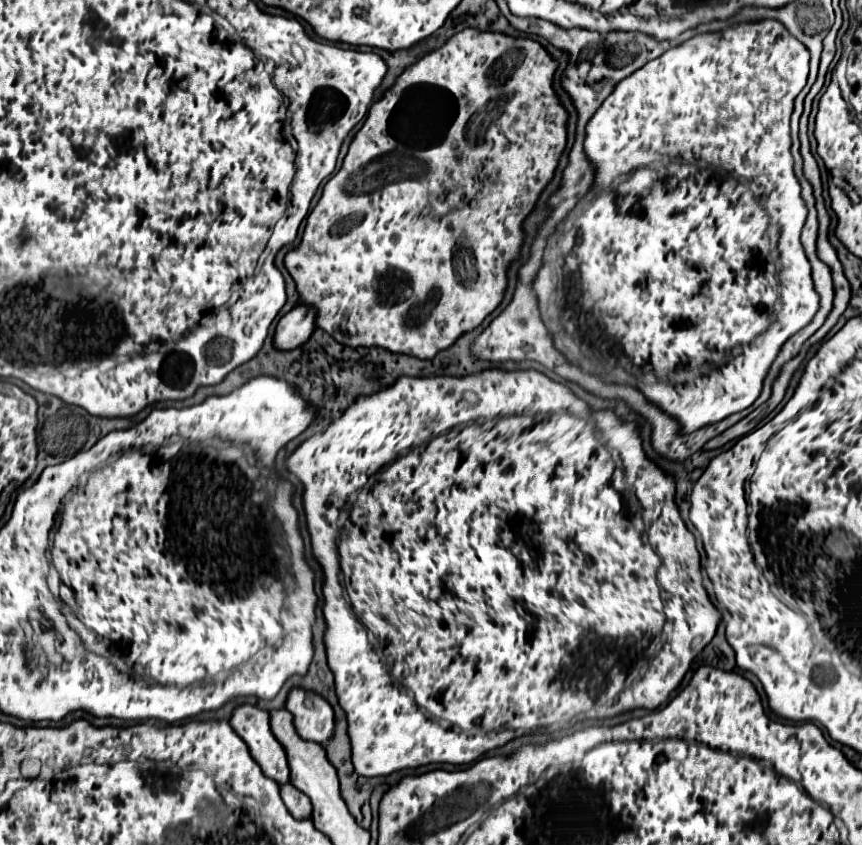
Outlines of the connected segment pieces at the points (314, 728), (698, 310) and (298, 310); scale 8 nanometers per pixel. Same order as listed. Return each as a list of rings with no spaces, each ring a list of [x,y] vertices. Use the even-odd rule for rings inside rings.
[[[293,689],[287,697],[285,709],[293,715],[293,725],[305,741],[317,741],[323,745],[335,733],[333,709],[317,693]]]
[[[777,21],[741,23],[741,25],[729,27],[719,33],[695,35],[693,39],[689,39],[689,41],[681,43],[679,47],[673,47],[667,53],[663,53],[661,57],[653,59],[643,69],[635,71],[631,77],[623,79],[619,85],[615,85],[615,91],[603,101],[603,105],[595,111],[595,115],[589,119],[589,123],[585,127],[583,149],[585,149],[585,155],[587,155],[593,171],[595,171],[595,183],[593,183],[593,189],[583,199],[579,199],[575,209],[559,223],[547,241],[543,264],[532,284],[538,298],[541,319],[547,327],[549,335],[553,337],[557,351],[561,351],[561,355],[571,365],[575,365],[591,375],[601,377],[605,383],[637,387],[651,405],[655,405],[657,409],[661,409],[663,413],[667,413],[669,417],[673,417],[679,423],[681,435],[689,435],[707,425],[719,423],[725,417],[739,413],[739,411],[747,409],[749,405],[753,405],[755,399],[761,395],[763,379],[765,379],[771,363],[775,361],[775,355],[781,349],[781,345],[791,335],[795,335],[795,331],[799,331],[809,324],[819,309],[819,296],[814,288],[815,283],[811,279],[811,263],[801,245],[801,229],[807,219],[807,207],[801,197],[801,185],[795,177],[793,157],[789,151],[789,147],[791,147],[789,117],[793,113],[795,97],[801,93],[801,89],[807,83],[807,75],[809,75],[809,51],[795,37],[787,35],[787,29],[781,27],[781,23],[777,23]],[[657,161],[665,163],[663,165],[665,179],[659,179],[659,171],[651,169],[651,163],[657,163]],[[703,161],[711,163],[713,167],[705,165]],[[639,169],[645,169],[645,171],[639,175],[633,175]],[[737,175],[757,181],[763,187],[761,197],[765,199],[765,205],[771,205],[771,219],[773,219],[773,223],[779,225],[779,245],[777,245],[777,249],[781,253],[779,267],[777,267],[775,249],[771,247],[771,239],[769,239],[771,219],[767,219],[767,211],[763,209],[763,203],[761,203],[759,193],[753,187],[753,183],[745,181],[745,179],[737,179]],[[605,337],[615,341],[623,349],[605,347]],[[681,373],[685,375],[685,379],[679,379]]]
[[[299,303],[287,315],[283,315],[275,329],[275,347],[295,349],[301,347],[315,331],[317,311],[311,305]]]

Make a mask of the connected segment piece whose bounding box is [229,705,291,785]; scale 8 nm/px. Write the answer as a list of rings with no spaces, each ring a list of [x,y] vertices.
[[[241,705],[235,709],[229,723],[247,743],[253,759],[259,763],[267,777],[275,779],[279,785],[291,783],[287,755],[283,745],[271,733],[267,711],[261,711],[253,705]]]

